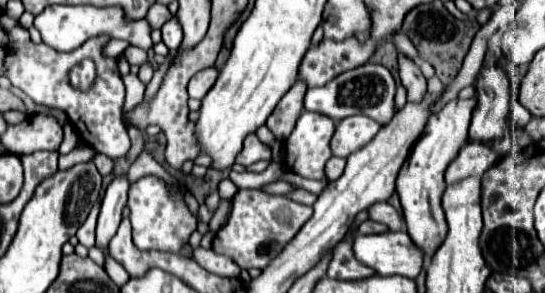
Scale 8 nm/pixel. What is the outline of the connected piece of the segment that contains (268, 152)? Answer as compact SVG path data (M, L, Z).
M250 134L250 138L246 138L246 142L244 142L242 154L238 154L238 164L248 168L248 166L252 166L254 162L260 162L260 160L272 162L272 148L262 144L256 138L256 134Z

